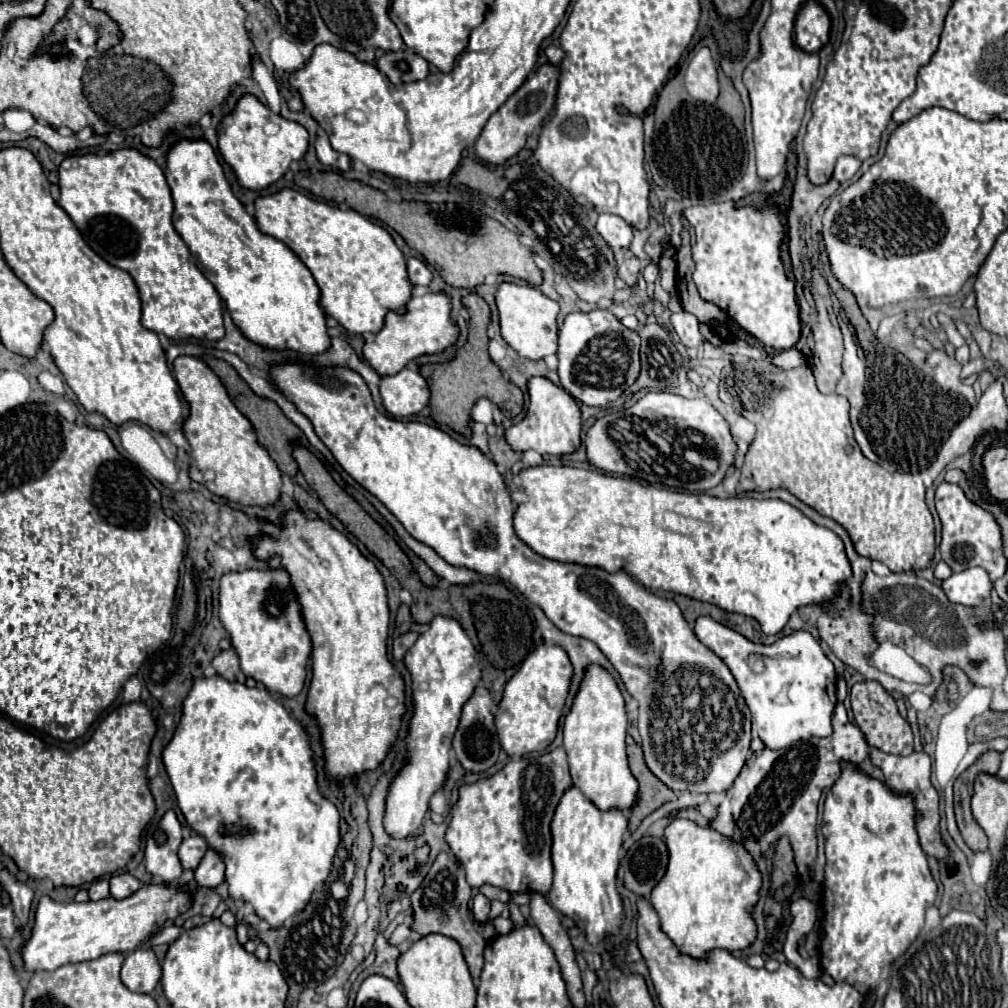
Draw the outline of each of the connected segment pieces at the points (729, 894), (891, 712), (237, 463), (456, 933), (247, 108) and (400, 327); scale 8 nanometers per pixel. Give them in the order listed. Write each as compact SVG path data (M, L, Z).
M675 819L665 829L665 841L669 849L669 865L661 883L653 889L649 901L661 919L663 931L673 939L673 943L691 957L703 957L709 949L743 951L757 937L755 921L749 909L759 899L761 873L755 859L743 849L743 845L733 843L725 835L711 831L709 827L697 827L693 821Z
M875 681L855 683L849 691L849 697L851 697L851 709L855 715L855 723L865 733L867 741L873 747L879 747L881 751L895 753L895 755L909 755L913 751L911 727L907 723L907 719L903 719L899 715L895 699L879 683L875 683Z
M197 357L175 359L175 379L183 397L191 407L191 415L183 425L183 433L193 449L191 479L205 485L211 493L241 505L269 507L281 495L281 471L269 451L257 441L251 421L235 407L219 377Z
M439 853L437 859L433 861L429 873L425 875L423 883L409 899L411 899L411 909L413 909L413 921L409 927L415 933L419 933L419 937L427 937L431 933L441 933L445 937L455 939L461 945L461 951L469 965L471 977L477 983L481 969L483 969L485 941L477 933L475 919L469 913L471 885L465 879L465 871L463 871L463 865L459 863L459 859L455 859L453 853Z
M245 95L235 111L227 115L219 129L219 153L225 163L233 169L241 187L251 191L261 191L279 181L293 161L305 157L309 145L309 135L303 125L275 115L257 97Z
M445 291L439 293L427 293L423 297L411 297L407 303L407 313L397 315L389 313L385 327L377 333L373 343L365 343L363 355L367 363L383 377L383 375L395 375L399 373L409 361L421 357L421 355L439 355L447 347L455 345L459 337L459 327L451 319L451 297Z

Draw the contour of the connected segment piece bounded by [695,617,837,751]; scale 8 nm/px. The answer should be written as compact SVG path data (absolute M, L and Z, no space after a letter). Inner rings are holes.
M699 617L695 623L697 639L707 645L733 673L745 703L751 711L753 731L769 749L785 749L795 741L809 737L829 737L835 697L835 667L825 657L819 641L807 631L793 631L773 645L757 645L741 633L725 627L711 617ZM787 689L787 699L779 695Z

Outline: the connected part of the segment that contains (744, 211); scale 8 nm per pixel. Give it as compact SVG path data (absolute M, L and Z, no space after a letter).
M733 201L719 205L697 205L683 211L689 225L695 229L693 261L695 261L695 285L705 301L715 303L725 313L729 313L747 333L755 335L763 345L773 349L791 349L801 335L799 307L795 299L795 283L787 279L779 247L785 239L785 225L781 221L779 205L767 205L763 209L735 207Z

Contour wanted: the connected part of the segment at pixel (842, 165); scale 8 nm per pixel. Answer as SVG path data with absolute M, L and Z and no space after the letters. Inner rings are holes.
M843 155L843 157L837 161L837 165L835 165L835 173L833 173L833 177L835 177L837 181L843 183L843 181L851 179L851 177L859 171L859 167L861 167L861 161L859 161L859 159Z

